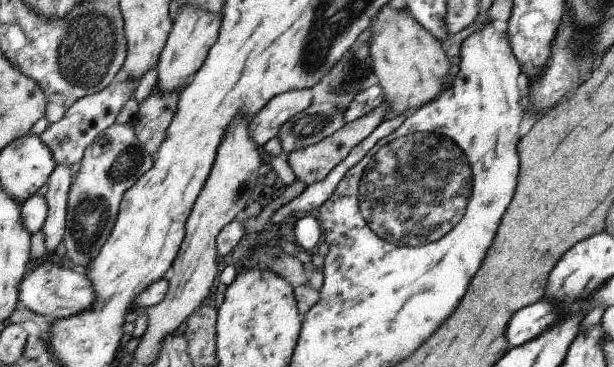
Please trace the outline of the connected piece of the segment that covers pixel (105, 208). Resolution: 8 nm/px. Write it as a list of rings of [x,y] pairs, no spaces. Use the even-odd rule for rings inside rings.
[[[132,123],[110,126],[86,150],[80,162],[82,166],[69,189],[64,234],[64,246],[70,256],[70,264],[80,264],[79,271],[85,270],[110,238],[120,215],[120,202],[152,168],[150,154],[138,140]]]

